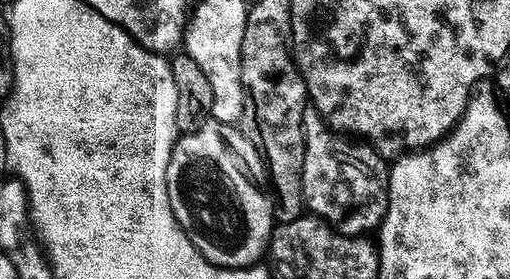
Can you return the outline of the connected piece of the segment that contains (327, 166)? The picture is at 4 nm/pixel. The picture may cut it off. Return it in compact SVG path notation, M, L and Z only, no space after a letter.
M307 110L304 114L304 126L306 149L302 198L305 207L327 222L337 222L338 232L345 236L373 233L381 225L388 210L390 173L387 161L369 144L335 134L313 110Z

